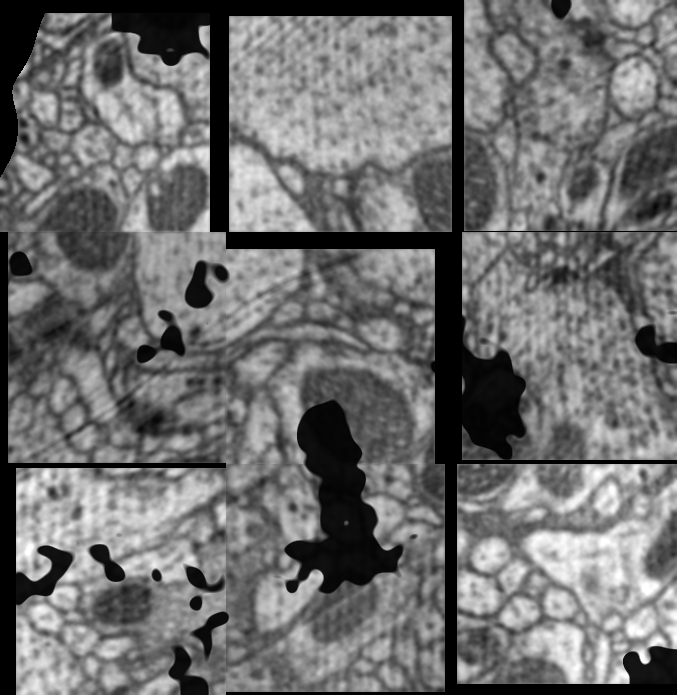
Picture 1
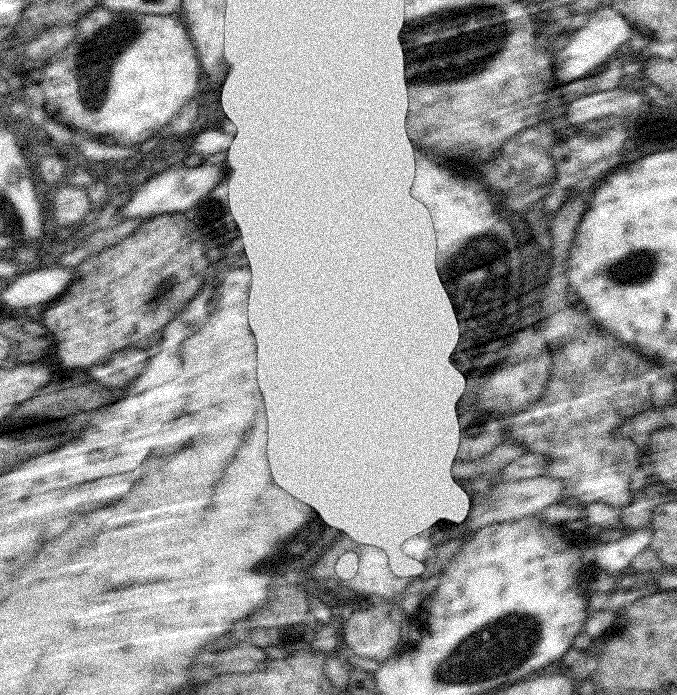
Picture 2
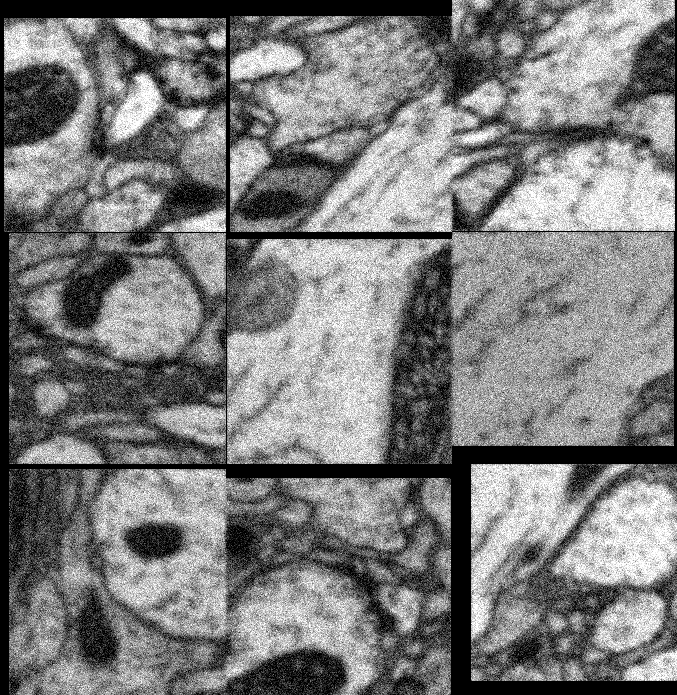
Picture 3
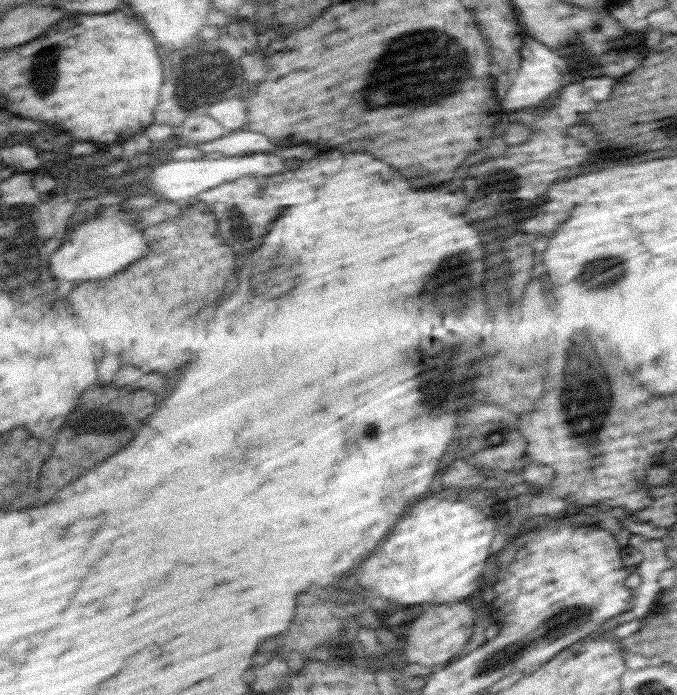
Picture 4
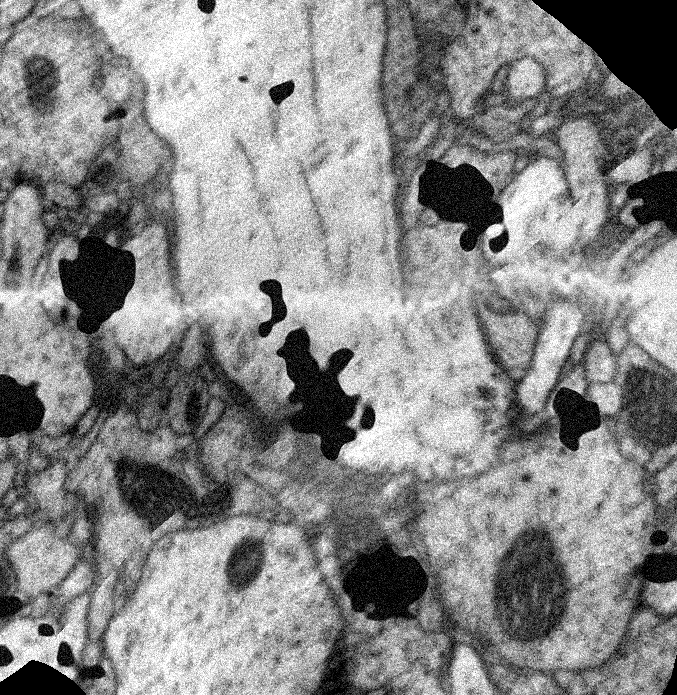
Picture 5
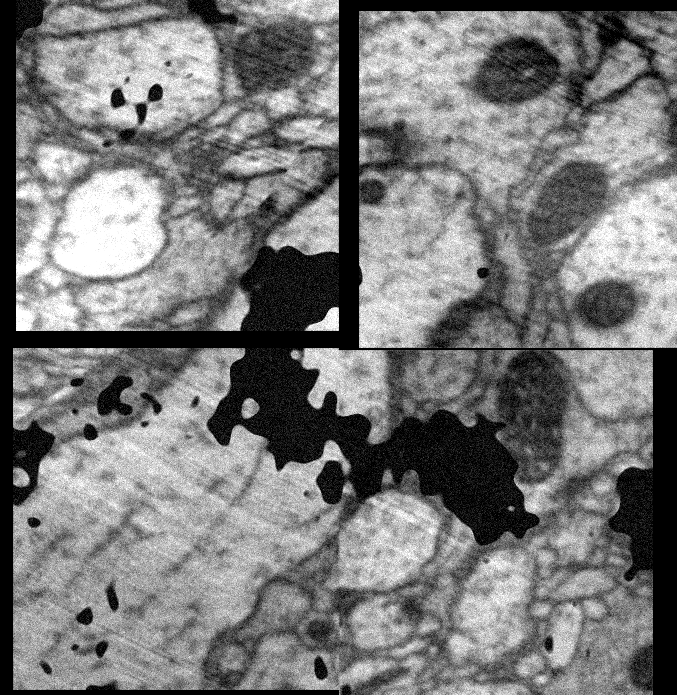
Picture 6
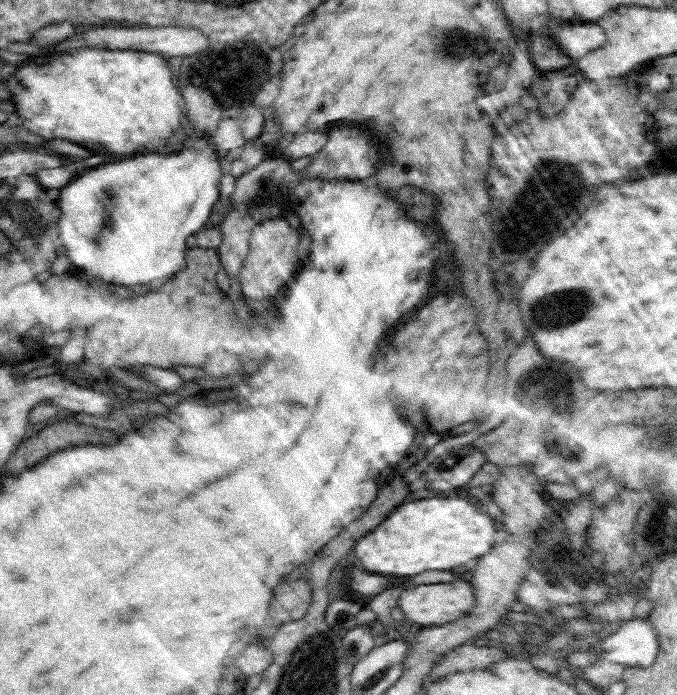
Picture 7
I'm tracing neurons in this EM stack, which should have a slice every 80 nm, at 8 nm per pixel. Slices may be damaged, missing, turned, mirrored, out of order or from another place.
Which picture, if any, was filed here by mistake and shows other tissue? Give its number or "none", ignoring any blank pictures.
1

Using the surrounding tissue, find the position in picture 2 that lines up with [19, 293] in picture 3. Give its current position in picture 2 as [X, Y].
[36, 64]

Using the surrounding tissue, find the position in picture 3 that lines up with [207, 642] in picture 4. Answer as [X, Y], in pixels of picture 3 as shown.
[596, 380]

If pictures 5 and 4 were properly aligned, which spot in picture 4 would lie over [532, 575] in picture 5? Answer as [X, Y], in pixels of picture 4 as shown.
[412, 75]

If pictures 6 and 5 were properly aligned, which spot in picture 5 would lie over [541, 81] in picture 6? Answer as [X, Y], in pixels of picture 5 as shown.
[505, 613]

